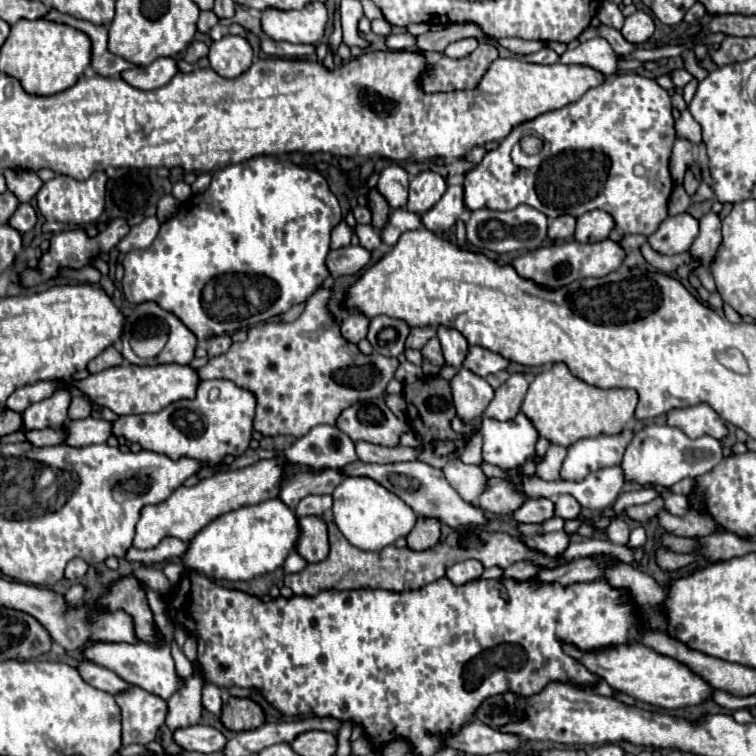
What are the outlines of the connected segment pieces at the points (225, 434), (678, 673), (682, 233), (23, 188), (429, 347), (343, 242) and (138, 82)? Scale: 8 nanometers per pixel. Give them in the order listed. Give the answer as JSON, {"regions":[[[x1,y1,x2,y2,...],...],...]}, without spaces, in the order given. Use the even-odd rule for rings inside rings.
{"regions":[[[228,379,200,381,194,399,170,403,158,413,120,417,114,421,114,435,124,435,128,441,140,443,144,451,162,453,168,459,190,457,198,463,218,463,228,455,240,457,248,449,254,431,254,407,254,395]],[[630,643,630,645,618,645,608,647,594,653,582,653,572,645,564,647,568,655,580,659,592,673,602,677,606,683,610,683,620,693,626,693,638,701,664,707,664,709,680,709,690,705,700,705,708,699,712,699,714,687,706,687,690,667,682,667,678,659,670,659,668,655,658,655,656,651,650,651,650,647,642,643]],[[676,215,676,217,666,217,658,231,654,231,654,235,648,237,648,243,654,251,662,253,662,255,676,255,676,253,684,253,690,243,696,239,698,235,698,221,688,215]],[[4,169,2,171,8,189,20,199,20,201,30,201,38,189,42,187,42,181,34,171,24,171,24,169]],[[432,337,432,339,424,345,422,355,424,355,428,361,436,363,436,365,444,365,444,357,442,357,442,351,440,351,440,341,438,341,438,337]],[[342,219,342,223,338,223,338,227,334,227,334,231,332,231,332,243,330,243,330,247,332,249,346,247,346,245,350,245,350,239,352,239,352,229]],[[162,57,146,67,134,67,122,73,122,79,138,89,158,89,178,73,174,59]]]}

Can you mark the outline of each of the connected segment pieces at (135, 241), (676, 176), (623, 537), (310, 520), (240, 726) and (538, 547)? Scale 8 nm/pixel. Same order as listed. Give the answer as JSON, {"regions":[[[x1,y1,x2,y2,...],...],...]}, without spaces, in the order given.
{"regions":[[[146,217,140,225,134,225,130,229,130,233,118,243,118,249,120,251,132,251,132,249,146,249,150,247,150,243,156,239,158,235,158,227,160,227,160,221,158,217]],[[678,139,673,145,669,165,670,175,675,185,683,184,684,173,692,163,694,163,692,145,686,139]],[[614,519,608,529,606,529,606,535,612,543,620,543,620,545,626,545,628,543,628,537,630,537,630,525,624,521,624,519]],[[300,517,300,539,296,551,306,557,308,563,320,563,330,553,328,527,322,517]],[[230,697,222,705,220,721,230,731,250,731,250,729,258,729,264,723,264,713,250,699]],[[562,530,545,534,535,534,531,537,521,536,521,540,531,550,540,551,550,556,562,553,569,545,569,536]]]}

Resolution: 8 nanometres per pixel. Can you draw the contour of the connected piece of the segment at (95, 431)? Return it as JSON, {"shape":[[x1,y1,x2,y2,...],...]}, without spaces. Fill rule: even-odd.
{"shape":[[94,417,70,421,66,429,68,429,66,445,72,445,72,447,106,443,106,439,112,435,112,423,106,419,94,419]]}

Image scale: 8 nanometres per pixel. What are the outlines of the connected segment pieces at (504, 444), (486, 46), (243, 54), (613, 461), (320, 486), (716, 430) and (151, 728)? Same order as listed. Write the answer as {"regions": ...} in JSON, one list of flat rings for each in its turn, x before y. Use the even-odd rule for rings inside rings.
{"regions":[[[522,411,510,421,484,417,482,421,482,459,500,469,522,467,534,455,538,431]],[[482,39,478,49,462,59,450,59,442,53,424,53,434,71,424,77,424,91,450,91,474,87,488,65,498,57,498,45]],[[224,35,220,41,210,45,210,67,222,77,238,77,252,63,254,51,244,37]],[[624,429,618,435,600,435,594,439,580,439,568,449,560,477,580,481,588,473,594,473,604,467,620,465,622,455,630,439,634,437,632,429]],[[324,469,318,473,312,471,300,471,298,475,292,475,280,491,280,499,288,505,288,507,296,507,298,501,306,495,324,495,324,493,332,493,334,487,338,487,338,483,342,483,342,479,346,479,346,475,342,475,342,469]],[[708,403,670,411,668,425,678,427,680,431,686,431,690,439,698,439,702,435,714,435,714,439,722,441,728,435,728,427]],[[132,687,118,693,116,703,122,709,122,745,144,745,154,741,156,731,166,717,166,701,140,687]]]}

